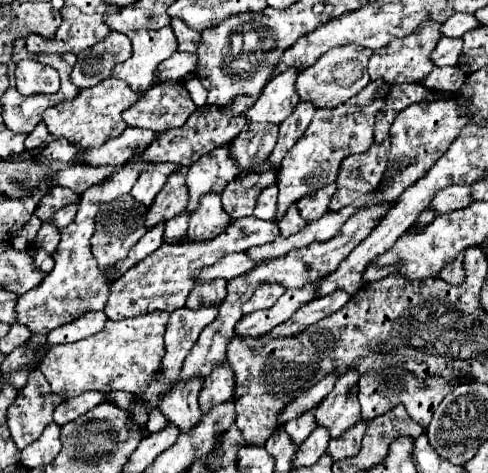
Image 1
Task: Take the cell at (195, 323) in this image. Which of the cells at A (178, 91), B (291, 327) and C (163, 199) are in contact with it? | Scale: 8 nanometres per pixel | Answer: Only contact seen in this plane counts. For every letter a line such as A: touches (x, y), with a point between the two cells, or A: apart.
A: apart
B: apart
C: apart

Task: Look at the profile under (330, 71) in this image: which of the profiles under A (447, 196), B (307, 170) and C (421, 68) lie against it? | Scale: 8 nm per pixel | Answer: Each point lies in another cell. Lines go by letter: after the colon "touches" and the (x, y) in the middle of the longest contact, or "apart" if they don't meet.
A: apart
B: touches (346, 100)
C: touches (366, 67)

